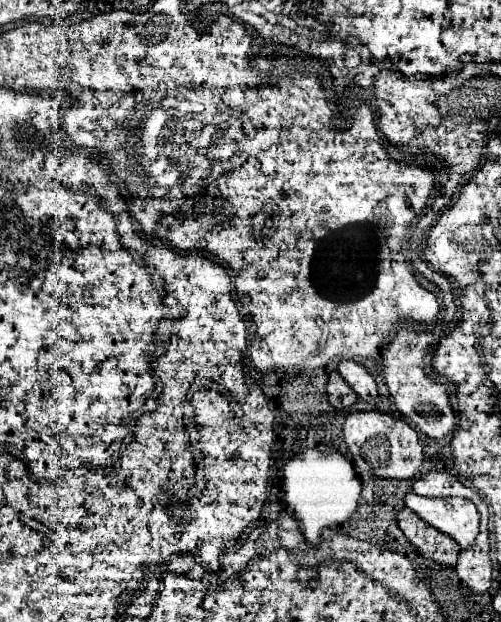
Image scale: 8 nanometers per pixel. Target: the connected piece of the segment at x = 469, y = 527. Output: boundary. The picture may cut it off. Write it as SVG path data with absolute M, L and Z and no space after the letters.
M413 492L405 496L405 506L429 526L451 536L461 550L473 546L479 534L479 512L465 498L423 498Z

